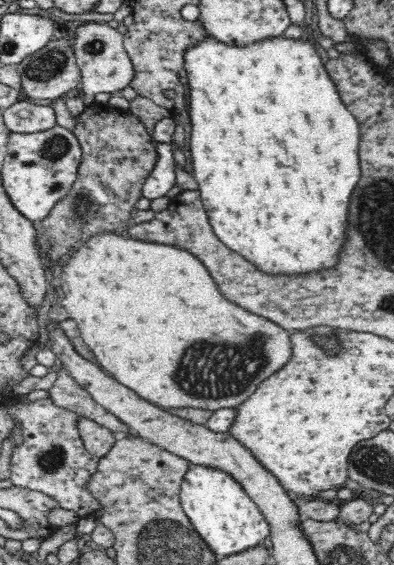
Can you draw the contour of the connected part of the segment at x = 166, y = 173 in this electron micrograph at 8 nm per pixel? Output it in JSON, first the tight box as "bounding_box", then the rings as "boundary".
{"bounding_box":[142,143,178,201],"boundary":[[[157,143],[157,162],[155,168],[150,172],[142,191],[143,196],[151,201],[154,198],[165,196],[175,186],[177,180],[178,163],[171,153],[170,144]]]}

